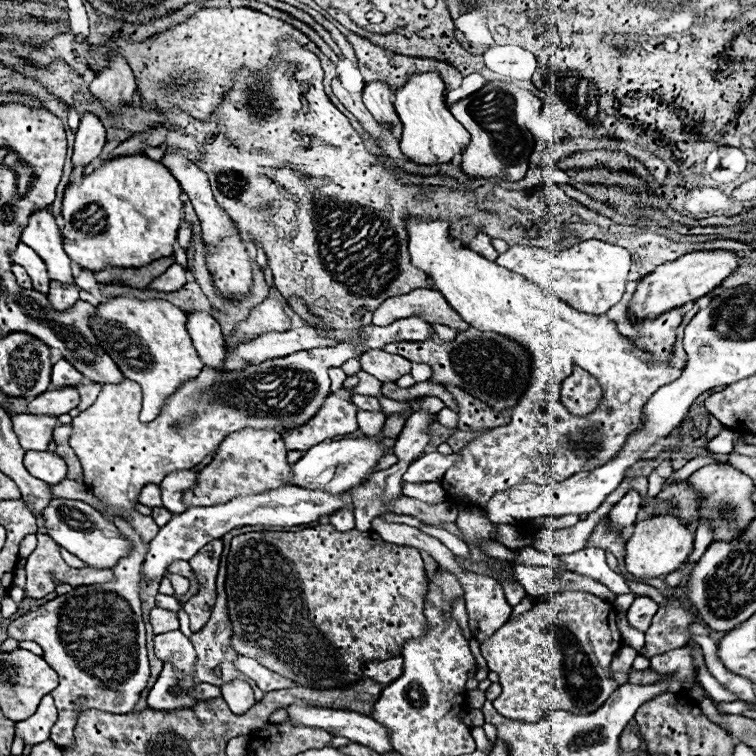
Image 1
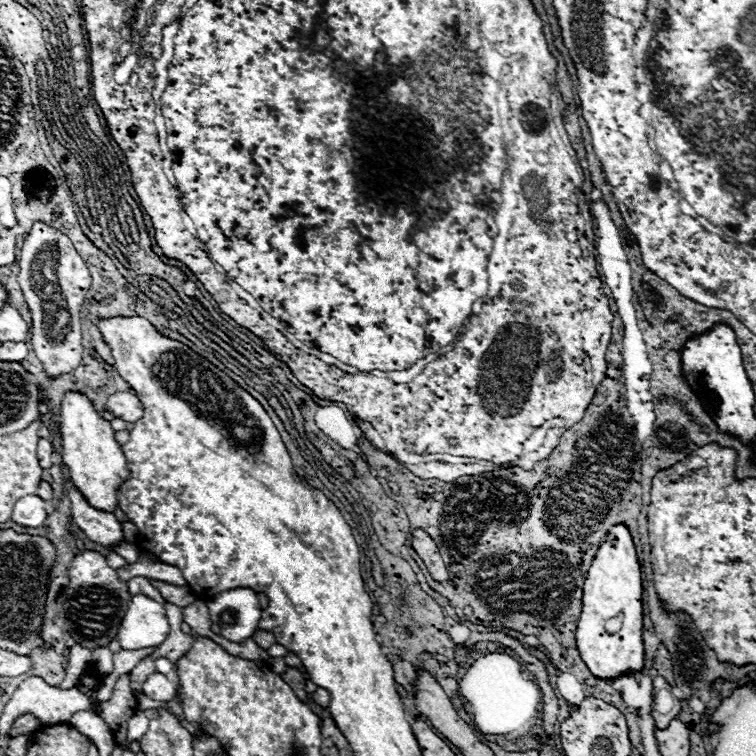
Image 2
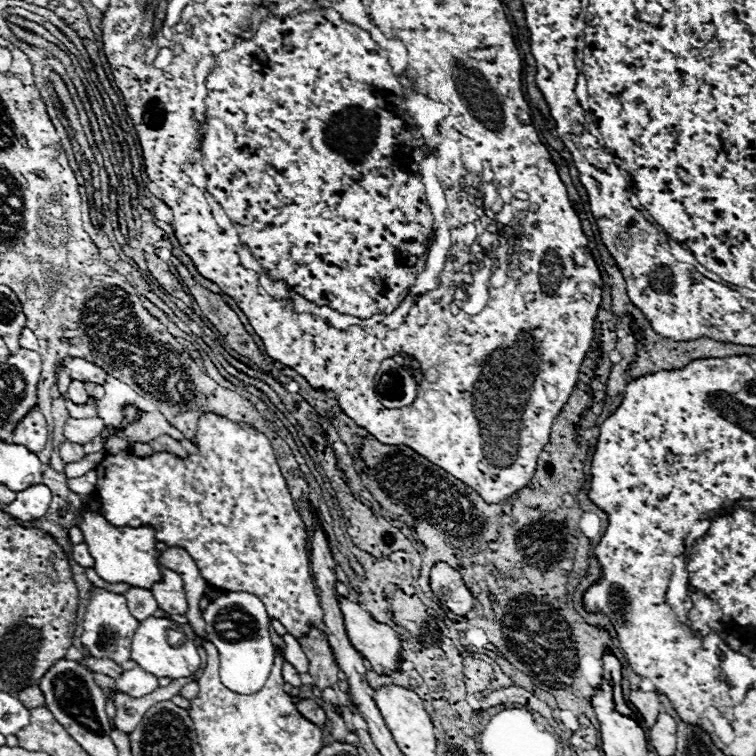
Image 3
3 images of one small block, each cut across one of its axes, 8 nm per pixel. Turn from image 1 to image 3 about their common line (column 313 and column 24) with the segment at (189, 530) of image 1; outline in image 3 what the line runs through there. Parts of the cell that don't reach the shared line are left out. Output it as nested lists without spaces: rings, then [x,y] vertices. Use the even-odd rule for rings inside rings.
[[[36,484],[36,486],[22,490],[22,492],[16,492],[16,500],[12,504],[4,504],[2,512],[10,514],[16,520],[32,522],[32,520],[38,520],[46,514],[50,500],[52,500],[52,494],[50,494],[48,486]]]

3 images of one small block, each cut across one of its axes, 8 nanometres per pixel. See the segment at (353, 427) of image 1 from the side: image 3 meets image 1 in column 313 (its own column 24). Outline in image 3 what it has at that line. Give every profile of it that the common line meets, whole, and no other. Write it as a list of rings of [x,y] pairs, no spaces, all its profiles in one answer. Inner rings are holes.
[[[32,410],[24,420],[16,426],[16,432],[12,434],[12,440],[16,444],[24,444],[30,452],[40,452],[48,442],[48,424],[42,412]]]

